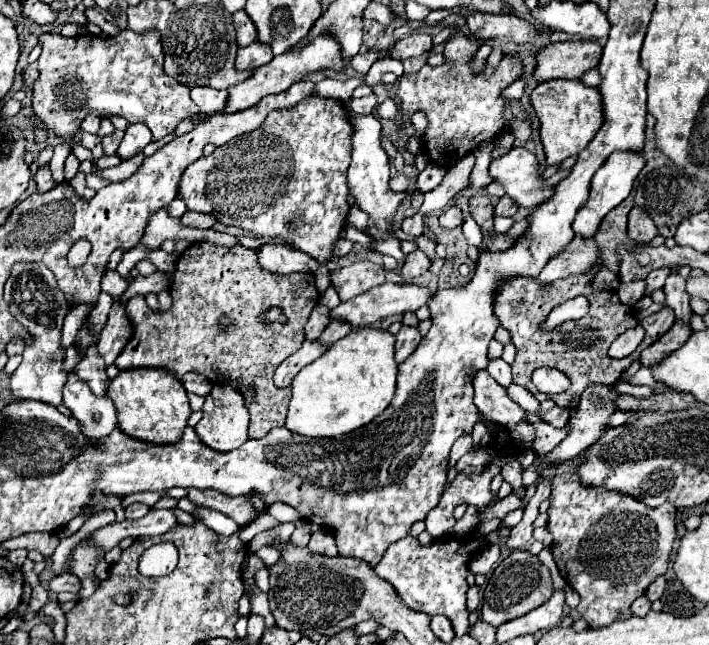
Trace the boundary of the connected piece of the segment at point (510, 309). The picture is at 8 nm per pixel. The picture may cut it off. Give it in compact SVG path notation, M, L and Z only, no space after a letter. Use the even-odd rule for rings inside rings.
M597 266L597 268L593 268L585 274L573 274L569 278L551 282L551 284L539 284L537 280L517 278L517 282L511 282L509 286L505 286L505 290L501 290L501 294L497 298L497 318L499 318L501 326L509 330L511 342L517 348L515 362L511 364L513 366L513 384L519 384L519 386L527 388L539 402L551 398L557 406L575 408L577 400L581 396L581 390L587 384L593 384L593 382L613 384L613 382L617 382L619 376L639 358L639 354L645 348L649 348L653 342L657 342L675 324L675 312L669 306L665 306L657 314L651 314L651 316L639 320L637 312L631 306L623 304L619 300L617 292L613 292L613 290L593 290L589 282L599 268L601 266ZM579 294L585 294L585 298L591 302L591 310L589 310L587 316L583 316L577 322L567 322L563 326L557 326L557 330L551 330L551 332L541 332L539 330L539 324L545 320L545 316L555 306L559 306L559 304L563 304L563 302L567 302L567 300L571 300ZM637 324L641 324L647 332L645 340L639 344L639 348L627 358L619 358L619 360L611 358L607 354L611 342L617 336L621 336L625 330L637 326ZM541 366L551 366L551 368L557 368L557 370L565 372L571 378L571 386L563 394L553 394L553 396L539 394L537 388L531 382L531 374L533 374L535 368L541 368Z

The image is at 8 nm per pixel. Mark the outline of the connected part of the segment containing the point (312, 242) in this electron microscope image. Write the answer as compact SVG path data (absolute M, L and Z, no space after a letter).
M313 94L293 110L275 110L257 130L217 146L211 156L197 158L197 162L189 164L181 174L177 196L187 204L187 210L207 212L219 224L243 228L245 232L271 242L283 242L319 260L319 268L314 272L315 286L323 294L329 288L329 270L325 268L325 262L333 256L349 216L347 168L351 162L353 132L353 124L349 122L341 100Z

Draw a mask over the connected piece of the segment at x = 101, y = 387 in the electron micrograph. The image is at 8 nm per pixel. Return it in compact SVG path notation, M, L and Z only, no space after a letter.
M95 344L89 346L85 352L85 358L75 366L75 374L81 376L89 388L93 390L95 396L105 396L107 394L107 372L105 372L105 362L101 362Z

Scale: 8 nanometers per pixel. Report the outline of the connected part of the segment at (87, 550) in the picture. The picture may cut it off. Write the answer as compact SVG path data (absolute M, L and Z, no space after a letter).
M83 540L79 544L79 548L73 550L73 556L71 556L71 574L79 576L81 580L81 590L79 590L79 596L81 598L89 598L97 586L99 586L99 578L95 576L95 564L97 560L101 558L101 550L95 548L95 546L89 546L89 540Z

